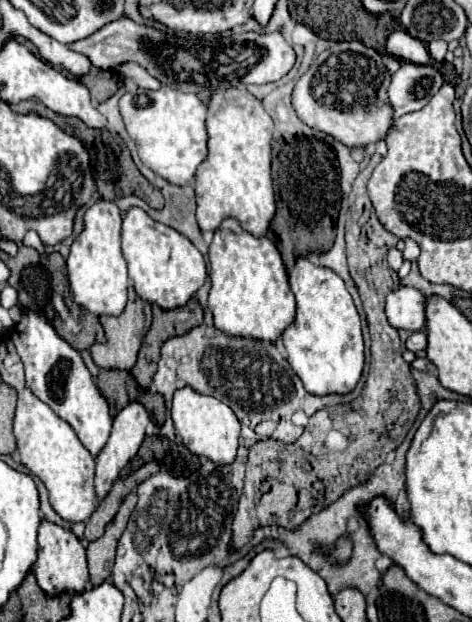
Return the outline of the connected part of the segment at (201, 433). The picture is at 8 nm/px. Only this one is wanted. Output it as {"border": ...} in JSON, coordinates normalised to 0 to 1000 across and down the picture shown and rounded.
{"border":[[[407,624],[377,627],[364,646],[364,675],[373,698],[381,701],[386,714],[415,733],[436,733],[458,749],[483,749],[500,740],[504,723],[504,701],[508,701],[508,678],[492,666],[487,653],[449,640],[424,637]]]}

